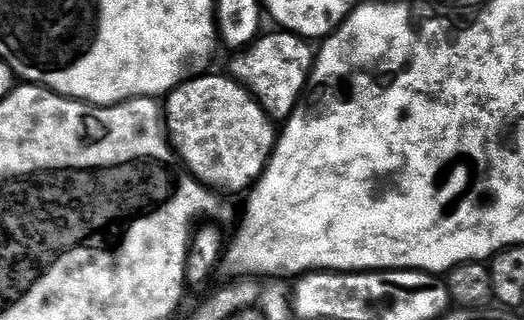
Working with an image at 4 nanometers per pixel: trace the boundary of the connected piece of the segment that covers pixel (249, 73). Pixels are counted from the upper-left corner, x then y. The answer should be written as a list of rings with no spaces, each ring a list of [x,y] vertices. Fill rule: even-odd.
[[[285,30],[267,31],[252,44],[235,51],[230,60],[229,75],[243,84],[258,99],[260,107],[275,122],[284,122],[298,109],[302,93],[310,83],[310,71],[314,69],[315,49],[311,41]]]

